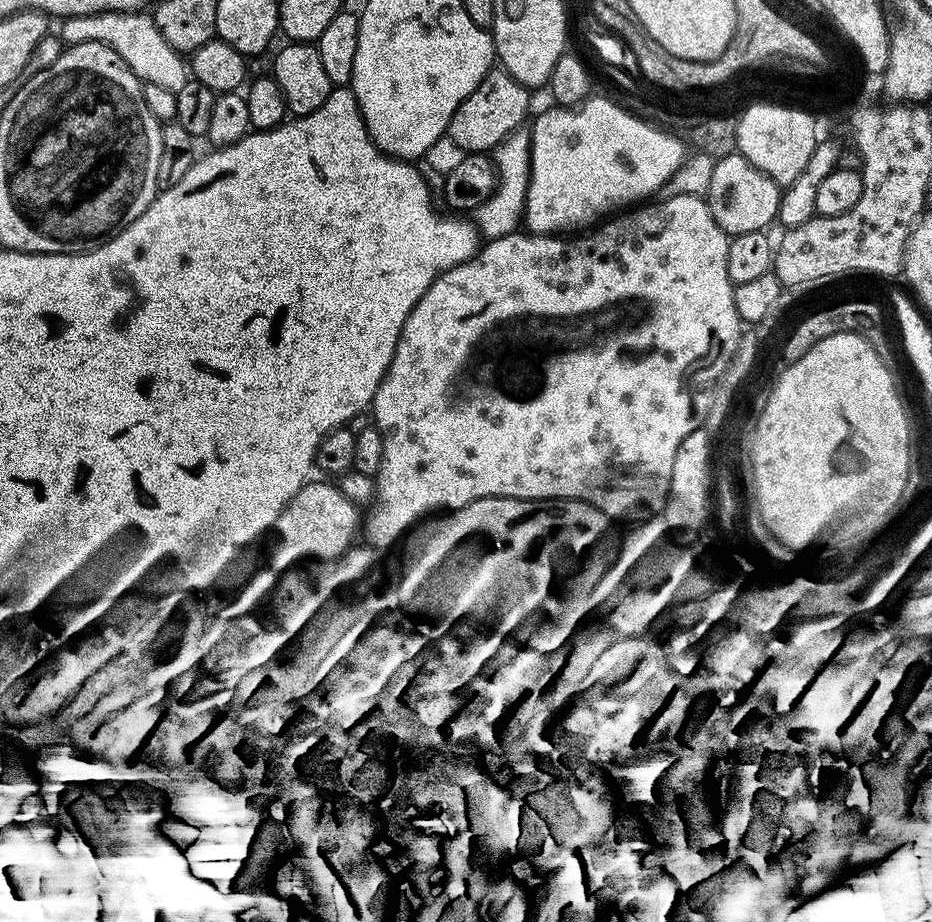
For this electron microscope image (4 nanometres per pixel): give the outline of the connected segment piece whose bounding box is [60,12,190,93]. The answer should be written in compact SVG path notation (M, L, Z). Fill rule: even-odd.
M98 12L94 15L67 17L61 24L60 37L64 43L71 46L100 41L110 46L143 83L163 86L175 93L182 90L190 78L185 59L161 36L147 13Z

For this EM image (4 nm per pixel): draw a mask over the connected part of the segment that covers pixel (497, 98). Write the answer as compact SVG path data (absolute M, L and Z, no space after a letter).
M499 66L493 67L486 78L478 82L478 90L474 90L474 94L470 94L470 98L466 98L466 102L462 102L458 110L454 110L454 118L450 118L446 133L447 139L452 139L464 154L491 153L511 132L517 131L523 125L520 123L524 119L529 119L528 96L529 89L522 87L510 73Z

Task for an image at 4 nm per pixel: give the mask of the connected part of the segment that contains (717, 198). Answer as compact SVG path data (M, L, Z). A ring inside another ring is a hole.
M735 150L728 156L724 156L715 161L706 199L708 201L710 214L714 216L714 222L718 222L720 229L727 232L729 237L734 237L738 234L765 231L769 227L767 224L770 222L773 223L776 220L781 195L781 185L775 184L766 174L762 174L762 170L755 168L741 152Z

